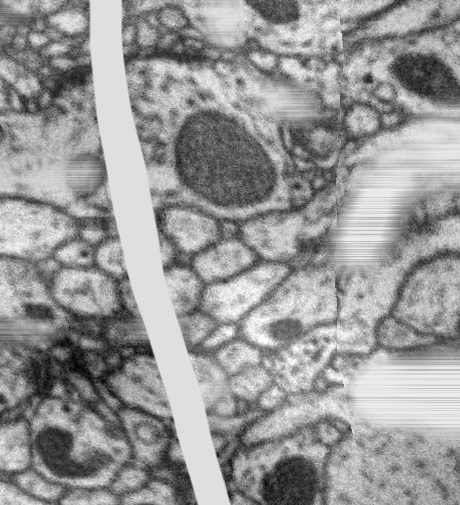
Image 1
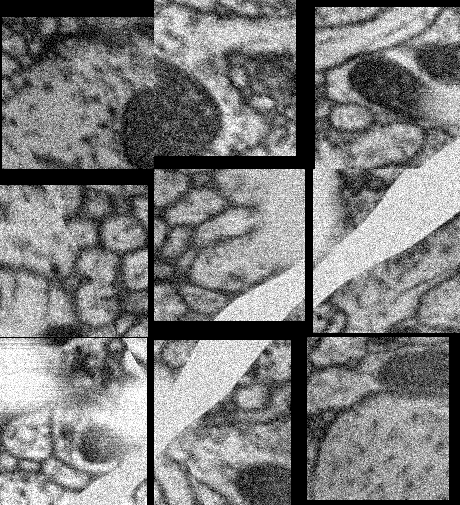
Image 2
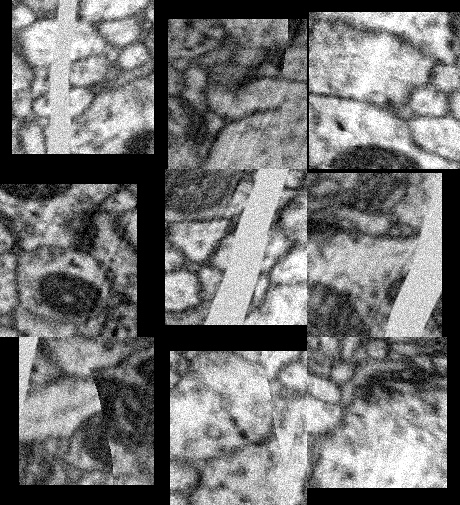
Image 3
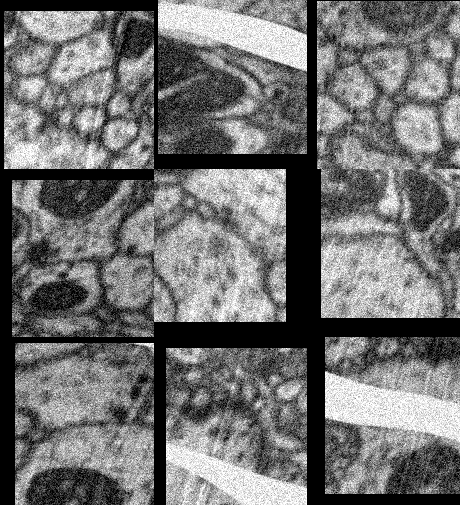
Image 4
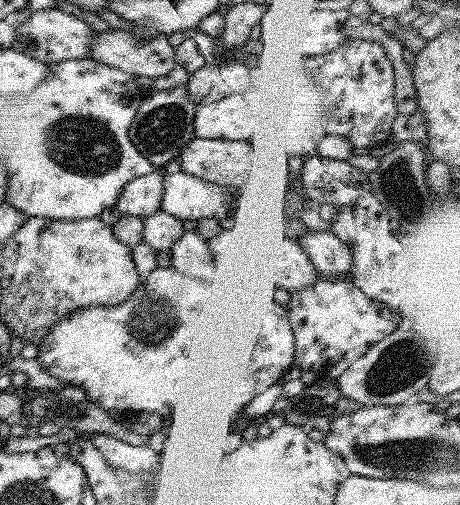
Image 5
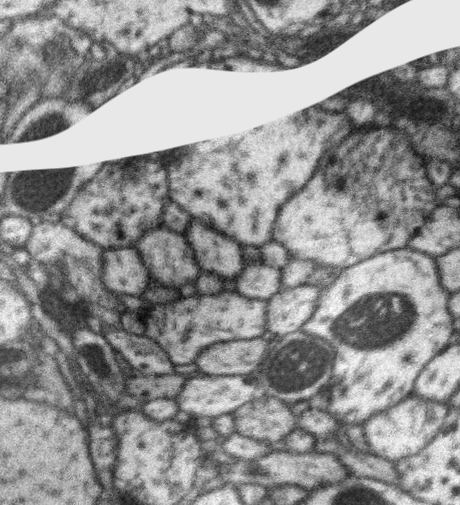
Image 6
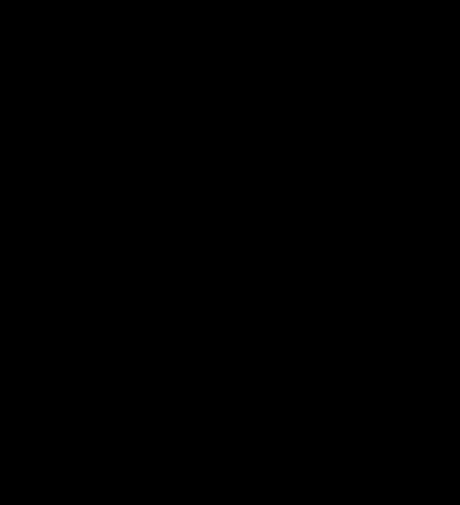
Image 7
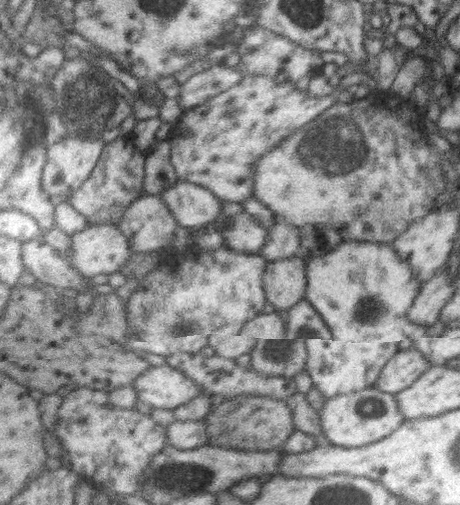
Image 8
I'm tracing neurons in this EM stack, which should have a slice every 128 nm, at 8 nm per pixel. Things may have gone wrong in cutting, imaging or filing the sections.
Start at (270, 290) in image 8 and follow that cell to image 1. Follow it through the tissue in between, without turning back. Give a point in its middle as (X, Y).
(83, 292)

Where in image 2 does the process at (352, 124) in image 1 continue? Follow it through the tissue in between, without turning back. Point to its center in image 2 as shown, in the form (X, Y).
(347, 117)

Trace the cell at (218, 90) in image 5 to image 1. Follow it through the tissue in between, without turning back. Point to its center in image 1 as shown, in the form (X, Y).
(249, 385)

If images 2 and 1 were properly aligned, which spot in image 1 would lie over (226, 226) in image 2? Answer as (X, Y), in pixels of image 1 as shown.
(270, 280)

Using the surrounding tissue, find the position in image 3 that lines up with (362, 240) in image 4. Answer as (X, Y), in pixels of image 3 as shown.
(296, 77)

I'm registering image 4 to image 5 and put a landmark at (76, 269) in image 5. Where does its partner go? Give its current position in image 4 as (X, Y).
(61, 379)

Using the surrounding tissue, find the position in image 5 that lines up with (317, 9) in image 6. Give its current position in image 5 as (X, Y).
(55, 443)

